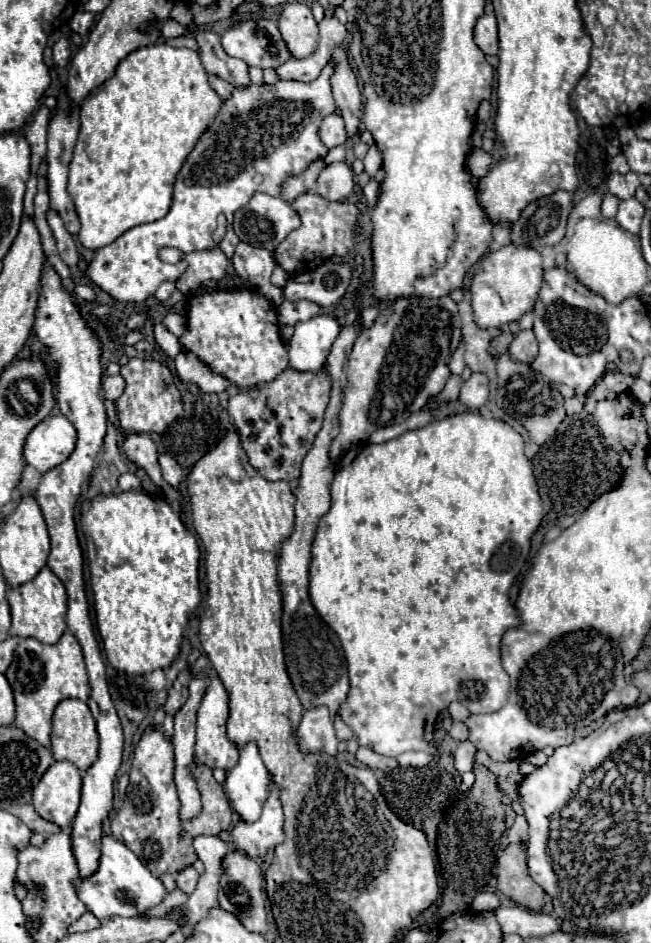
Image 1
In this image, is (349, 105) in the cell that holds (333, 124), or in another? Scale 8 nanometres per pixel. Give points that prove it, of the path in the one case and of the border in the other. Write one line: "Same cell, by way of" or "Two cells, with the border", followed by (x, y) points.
Two cells, with the border (337, 112), (339, 112), (340, 115), (343, 117), (345, 123), (345, 130), (350, 141)

